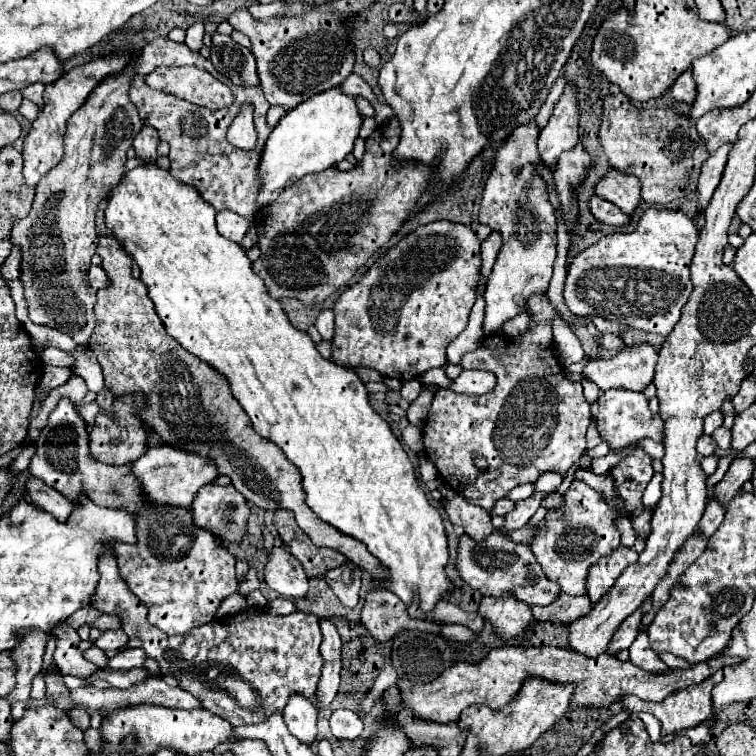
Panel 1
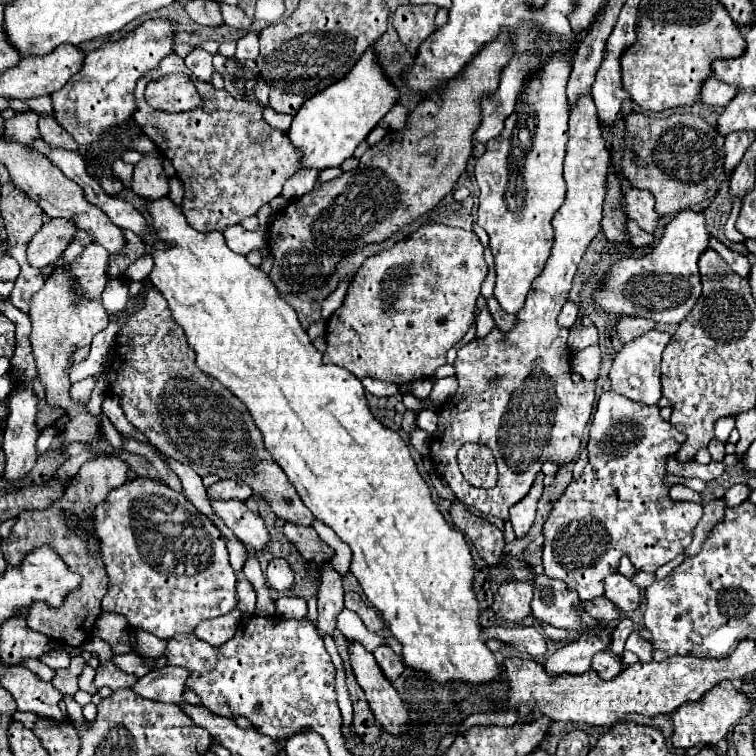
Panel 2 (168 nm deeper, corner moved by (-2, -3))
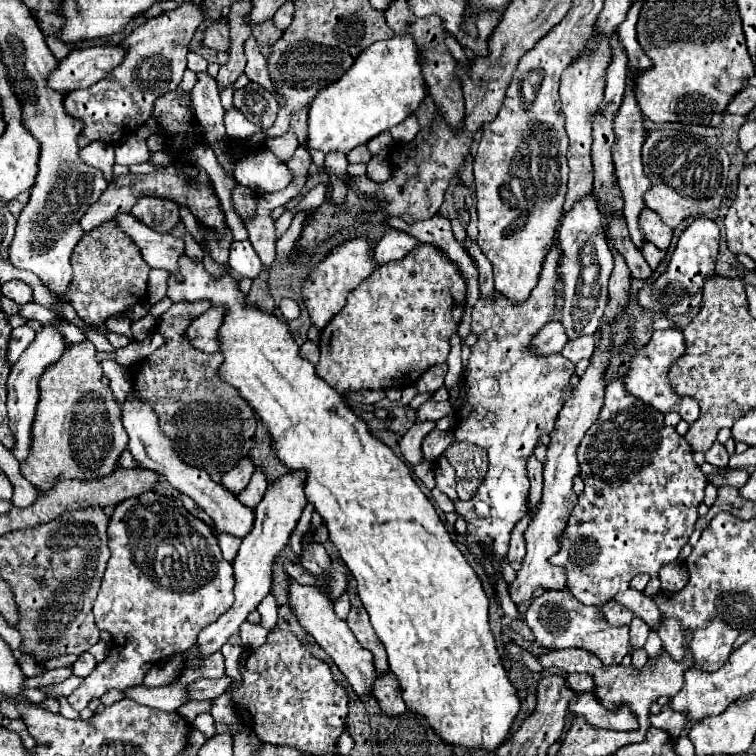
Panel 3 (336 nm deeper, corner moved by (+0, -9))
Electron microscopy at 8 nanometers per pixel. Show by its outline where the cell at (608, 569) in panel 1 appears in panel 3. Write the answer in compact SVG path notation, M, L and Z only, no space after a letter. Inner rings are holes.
M628 588L626 592L618 592L614 596L616 602L620 602L626 610L630 610L636 618L642 618L648 626L656 628L658 624L658 608L652 598L648 598L644 592Z

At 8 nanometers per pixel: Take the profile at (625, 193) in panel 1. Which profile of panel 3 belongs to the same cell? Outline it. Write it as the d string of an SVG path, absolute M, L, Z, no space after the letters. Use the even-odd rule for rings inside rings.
M644 208L640 218L638 218L638 224L640 224L640 232L644 234L644 238L648 242L656 244L662 250L668 250L670 240L672 240L672 228L662 224L662 220L656 216L654 210Z

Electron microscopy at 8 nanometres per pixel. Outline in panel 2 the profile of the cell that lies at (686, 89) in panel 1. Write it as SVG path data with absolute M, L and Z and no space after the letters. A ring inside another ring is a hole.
M708 78L702 86L702 92L700 92L700 102L704 104L710 104L710 106L726 106L734 96L738 94L738 90L734 86L728 86L726 82L722 84L720 80L716 78Z

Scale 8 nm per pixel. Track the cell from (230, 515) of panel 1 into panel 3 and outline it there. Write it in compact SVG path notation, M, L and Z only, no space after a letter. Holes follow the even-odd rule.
M242 460L242 464L238 464L234 470L230 470L222 478L222 486L232 494L240 494L248 486L248 482L252 478L252 472L254 472L252 460Z

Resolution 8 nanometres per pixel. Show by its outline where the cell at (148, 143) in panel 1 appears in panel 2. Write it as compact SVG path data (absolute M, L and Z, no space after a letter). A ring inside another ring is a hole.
M158 152L146 154L134 166L132 192L144 200L160 200L160 198L168 196L170 186L168 186L168 178L162 170L162 156Z

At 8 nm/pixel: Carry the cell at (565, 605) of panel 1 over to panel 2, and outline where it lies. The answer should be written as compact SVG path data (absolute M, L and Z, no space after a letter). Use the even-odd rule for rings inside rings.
M600 596L596 600L590 600L590 602L582 602L582 606L592 618L596 618L600 622L606 622L606 624L616 622L622 616L622 612L616 610L616 606L612 606L612 602L608 602L608 598L604 598L604 596Z

